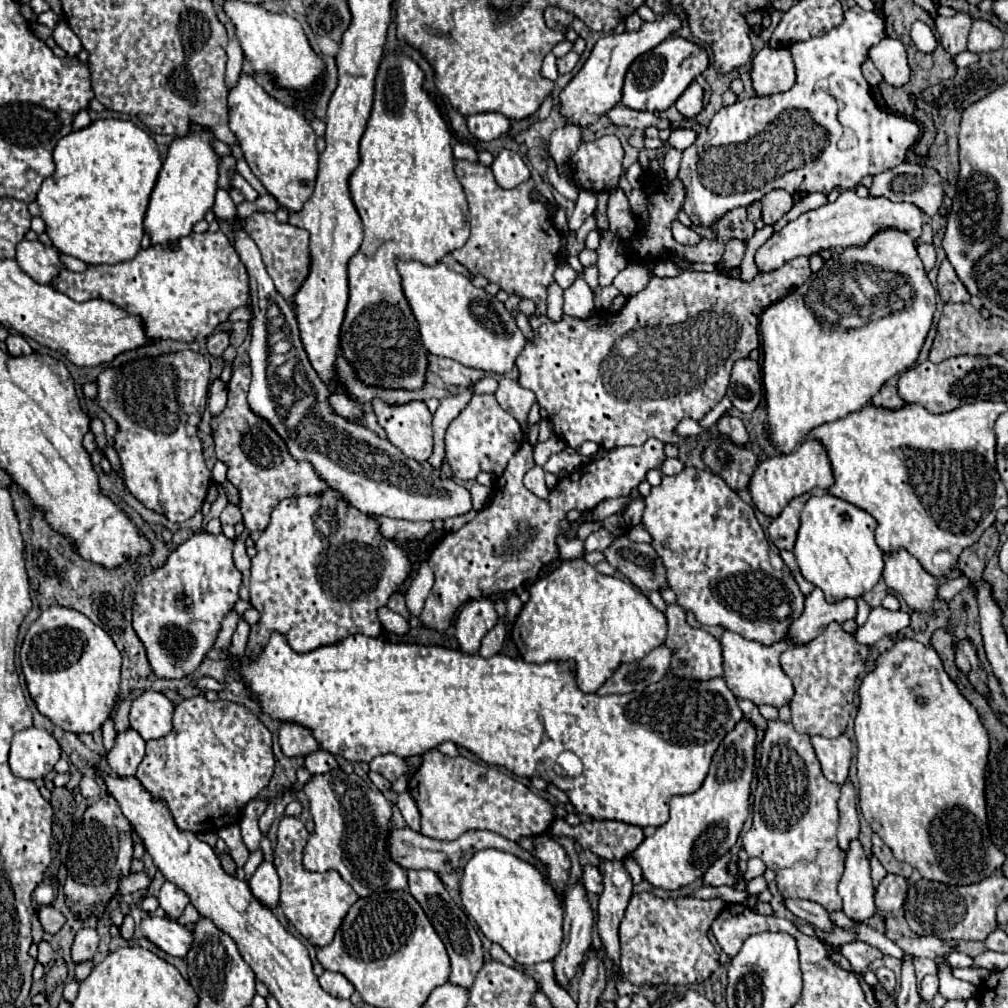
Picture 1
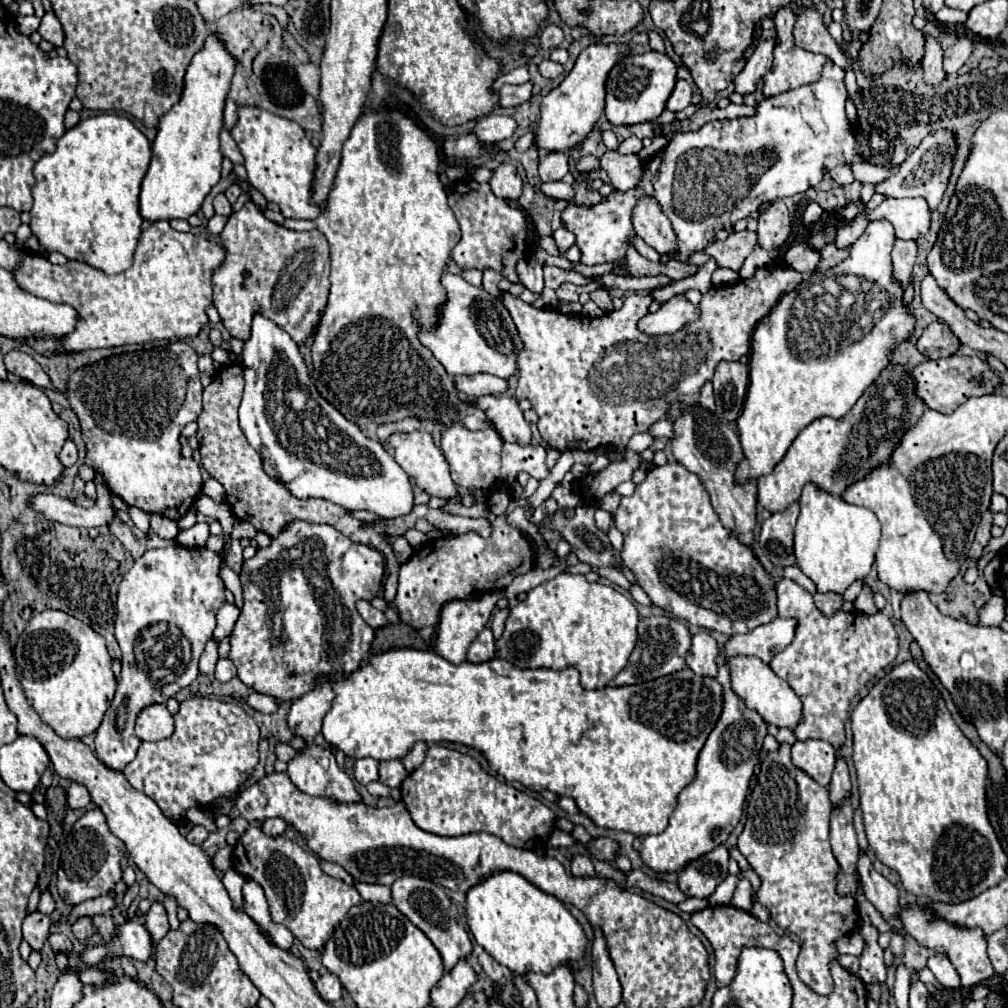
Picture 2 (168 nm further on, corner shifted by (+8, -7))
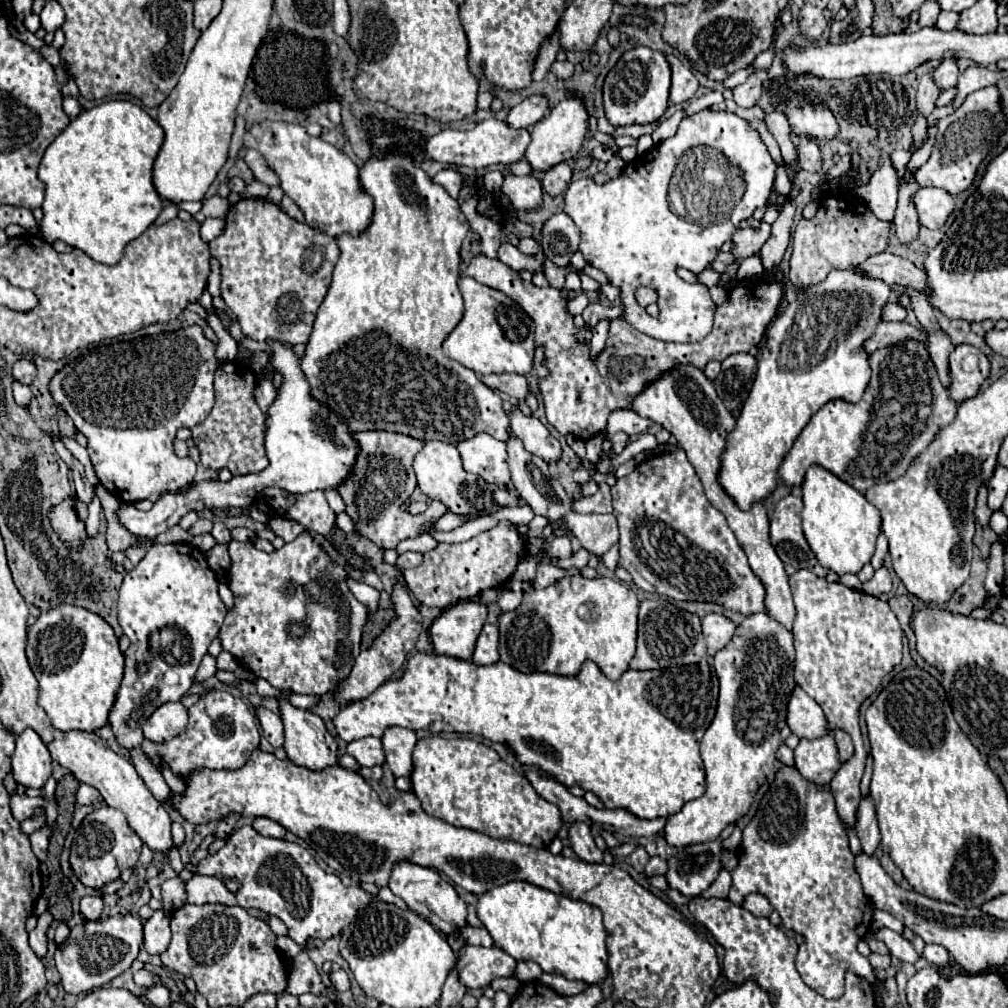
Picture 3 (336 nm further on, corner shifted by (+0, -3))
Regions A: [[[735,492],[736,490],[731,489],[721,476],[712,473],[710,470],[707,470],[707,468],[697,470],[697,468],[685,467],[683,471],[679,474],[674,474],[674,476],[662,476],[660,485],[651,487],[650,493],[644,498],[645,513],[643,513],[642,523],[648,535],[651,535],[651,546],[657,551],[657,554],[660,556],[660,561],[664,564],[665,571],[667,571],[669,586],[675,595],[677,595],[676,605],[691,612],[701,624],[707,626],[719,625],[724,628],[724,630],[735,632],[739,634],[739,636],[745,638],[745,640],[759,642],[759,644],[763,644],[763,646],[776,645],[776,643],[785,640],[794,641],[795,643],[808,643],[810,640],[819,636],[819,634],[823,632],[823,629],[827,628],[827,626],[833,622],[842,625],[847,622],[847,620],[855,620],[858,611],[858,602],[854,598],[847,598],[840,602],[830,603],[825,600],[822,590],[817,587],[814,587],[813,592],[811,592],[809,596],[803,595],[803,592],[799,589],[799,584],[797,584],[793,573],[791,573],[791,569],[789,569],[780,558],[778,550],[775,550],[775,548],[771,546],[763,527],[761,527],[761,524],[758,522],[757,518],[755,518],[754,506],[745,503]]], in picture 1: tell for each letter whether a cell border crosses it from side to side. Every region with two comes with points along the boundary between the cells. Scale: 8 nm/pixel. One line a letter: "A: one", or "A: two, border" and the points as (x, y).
A: two, border (806, 596), (803, 602), (802, 613), (790, 626), (788, 640)

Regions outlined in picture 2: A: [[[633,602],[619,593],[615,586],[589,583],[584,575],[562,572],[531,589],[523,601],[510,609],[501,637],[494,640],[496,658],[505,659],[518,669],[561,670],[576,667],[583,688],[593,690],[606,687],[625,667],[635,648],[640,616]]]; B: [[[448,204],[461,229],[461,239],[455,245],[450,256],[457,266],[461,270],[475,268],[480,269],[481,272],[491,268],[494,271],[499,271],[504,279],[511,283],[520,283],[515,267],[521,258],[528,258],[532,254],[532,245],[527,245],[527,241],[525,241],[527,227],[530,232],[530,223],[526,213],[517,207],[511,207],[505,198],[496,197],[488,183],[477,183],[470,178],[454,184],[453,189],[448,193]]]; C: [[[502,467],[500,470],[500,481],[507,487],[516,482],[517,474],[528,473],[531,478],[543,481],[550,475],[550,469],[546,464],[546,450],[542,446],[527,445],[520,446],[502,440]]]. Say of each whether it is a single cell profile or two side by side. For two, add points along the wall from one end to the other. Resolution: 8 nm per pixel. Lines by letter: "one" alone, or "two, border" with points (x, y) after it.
A: one
B: one
C: one

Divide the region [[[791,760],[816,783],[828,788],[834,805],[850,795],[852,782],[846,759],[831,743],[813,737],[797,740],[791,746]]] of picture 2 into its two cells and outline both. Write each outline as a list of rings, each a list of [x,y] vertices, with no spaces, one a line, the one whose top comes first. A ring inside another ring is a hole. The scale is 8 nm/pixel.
[[[813,737],[797,740],[791,746],[793,765],[825,788],[831,782],[838,754],[831,743]]]
[[[838,754],[832,779],[828,786],[830,800],[834,805],[839,804],[842,799],[848,797],[852,789],[849,769],[845,760],[841,757],[841,754]]]

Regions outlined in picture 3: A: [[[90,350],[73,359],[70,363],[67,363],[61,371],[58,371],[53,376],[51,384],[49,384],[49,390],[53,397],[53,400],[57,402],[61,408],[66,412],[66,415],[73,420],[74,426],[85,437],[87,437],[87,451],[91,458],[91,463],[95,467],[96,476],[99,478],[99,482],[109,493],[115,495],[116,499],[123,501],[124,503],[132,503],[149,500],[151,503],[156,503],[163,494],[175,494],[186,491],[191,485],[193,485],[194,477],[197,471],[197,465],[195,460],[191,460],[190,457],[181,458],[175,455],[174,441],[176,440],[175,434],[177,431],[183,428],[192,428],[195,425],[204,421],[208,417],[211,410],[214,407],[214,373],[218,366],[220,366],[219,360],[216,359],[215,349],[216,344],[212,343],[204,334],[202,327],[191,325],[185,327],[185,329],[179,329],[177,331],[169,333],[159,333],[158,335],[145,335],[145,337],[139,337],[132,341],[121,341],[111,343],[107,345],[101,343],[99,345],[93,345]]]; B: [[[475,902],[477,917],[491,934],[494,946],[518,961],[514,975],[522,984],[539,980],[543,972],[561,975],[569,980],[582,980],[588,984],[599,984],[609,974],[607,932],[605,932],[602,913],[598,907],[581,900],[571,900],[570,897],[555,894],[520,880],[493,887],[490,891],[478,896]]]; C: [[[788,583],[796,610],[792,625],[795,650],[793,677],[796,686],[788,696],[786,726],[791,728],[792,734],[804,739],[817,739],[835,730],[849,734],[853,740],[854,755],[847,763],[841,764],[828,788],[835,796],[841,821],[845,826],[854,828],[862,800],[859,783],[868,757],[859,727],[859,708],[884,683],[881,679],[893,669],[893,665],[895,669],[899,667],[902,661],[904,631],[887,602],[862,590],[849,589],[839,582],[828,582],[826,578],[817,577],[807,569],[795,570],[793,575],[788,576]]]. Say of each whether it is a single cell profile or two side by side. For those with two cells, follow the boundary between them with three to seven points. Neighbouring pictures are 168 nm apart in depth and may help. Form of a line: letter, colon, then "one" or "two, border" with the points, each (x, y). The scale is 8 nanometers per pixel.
A: one
B: two, border (518, 961), (533, 960), (544, 971)
C: two, border (796, 686), (800, 686), (818, 704), (824, 715), (825, 728), (829, 732)

